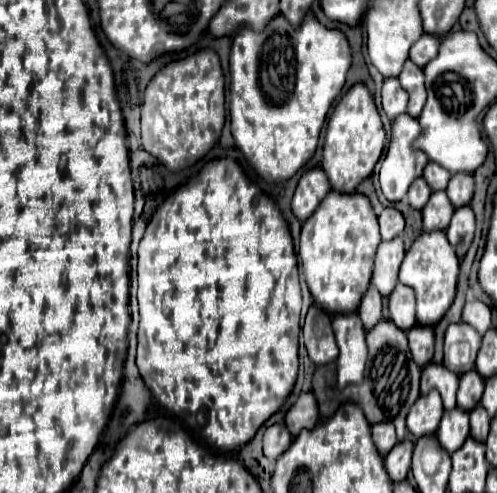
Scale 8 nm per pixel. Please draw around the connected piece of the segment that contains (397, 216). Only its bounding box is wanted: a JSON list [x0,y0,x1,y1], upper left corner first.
[379,208,405,240]

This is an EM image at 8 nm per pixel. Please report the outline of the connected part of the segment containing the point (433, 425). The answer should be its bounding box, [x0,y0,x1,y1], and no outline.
[407,390,443,438]

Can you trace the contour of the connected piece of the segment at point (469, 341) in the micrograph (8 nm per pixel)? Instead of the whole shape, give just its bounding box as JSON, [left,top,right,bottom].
[443,322,481,374]

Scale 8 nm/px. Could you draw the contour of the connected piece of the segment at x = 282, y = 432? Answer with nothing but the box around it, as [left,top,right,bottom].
[263,424,291,460]

